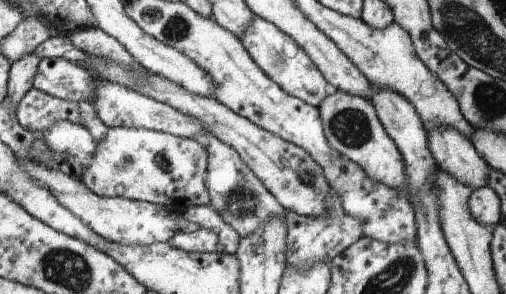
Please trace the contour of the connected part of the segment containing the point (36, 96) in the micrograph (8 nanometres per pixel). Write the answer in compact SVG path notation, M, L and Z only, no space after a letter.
M32 87L19 100L16 114L22 126L41 131L58 120L78 123L78 104L53 97L38 87Z

